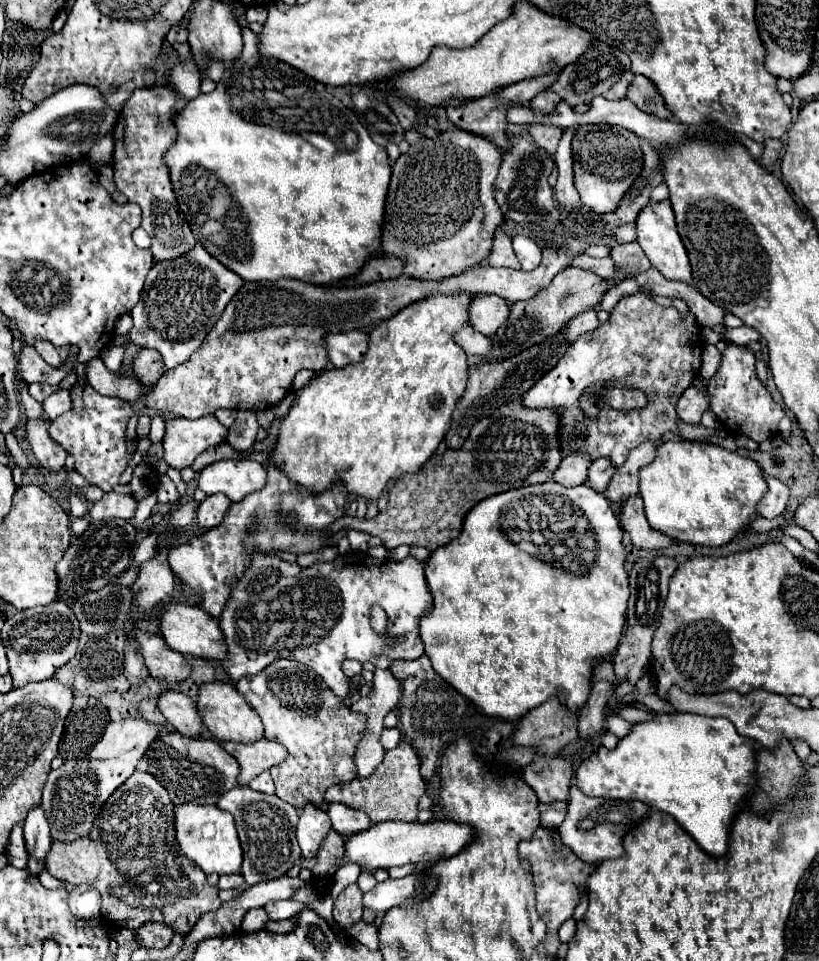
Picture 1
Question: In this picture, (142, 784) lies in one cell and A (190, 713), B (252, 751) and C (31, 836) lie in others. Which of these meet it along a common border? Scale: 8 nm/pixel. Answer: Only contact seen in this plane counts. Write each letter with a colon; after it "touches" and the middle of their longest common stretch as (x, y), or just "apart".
A: apart
B: apart
C: touches (47, 854)

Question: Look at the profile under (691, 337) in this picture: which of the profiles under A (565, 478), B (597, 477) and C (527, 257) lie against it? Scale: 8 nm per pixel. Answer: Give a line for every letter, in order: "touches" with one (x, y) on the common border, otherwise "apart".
A: touches (579, 452)
B: touches (606, 459)
C: apart

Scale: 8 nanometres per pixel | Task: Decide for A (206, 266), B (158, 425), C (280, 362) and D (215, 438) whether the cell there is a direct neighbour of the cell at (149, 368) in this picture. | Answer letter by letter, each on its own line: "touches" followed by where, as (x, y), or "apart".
A: touches (158, 353)
B: apart
C: touches (157, 381)
D: apart

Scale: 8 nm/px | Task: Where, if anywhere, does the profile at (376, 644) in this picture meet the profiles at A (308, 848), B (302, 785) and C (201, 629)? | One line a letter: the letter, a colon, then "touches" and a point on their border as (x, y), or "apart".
A: apart
B: touches (305, 666)
C: touches (224, 639)

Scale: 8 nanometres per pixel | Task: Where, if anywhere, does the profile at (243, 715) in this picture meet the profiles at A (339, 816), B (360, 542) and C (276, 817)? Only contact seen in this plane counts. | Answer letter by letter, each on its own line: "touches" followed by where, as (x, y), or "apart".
A: apart
B: apart
C: apart

